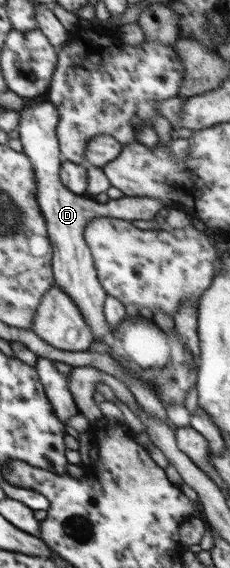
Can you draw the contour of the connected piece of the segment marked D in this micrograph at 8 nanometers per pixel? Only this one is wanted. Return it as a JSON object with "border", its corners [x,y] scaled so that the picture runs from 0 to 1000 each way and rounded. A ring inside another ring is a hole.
{"border":[[[187,178],[96,188],[78,197],[91,199],[78,224],[83,245],[100,255],[100,268],[139,282],[139,290],[152,294],[170,361],[204,386],[204,410],[222,424],[243,500],[343,537],[383,572],[409,581],[413,600],[474,600],[487,579],[465,569],[457,549],[470,519],[430,491],[413,458],[374,424],[374,400],[417,384],[452,382],[565,391],[661,387],[674,386],[678,377],[717,375],[722,363],[687,350],[552,345],[443,359],[409,349],[313,338],[274,324],[265,312],[274,280],[252,243],[257,190],[213,178]]]}

